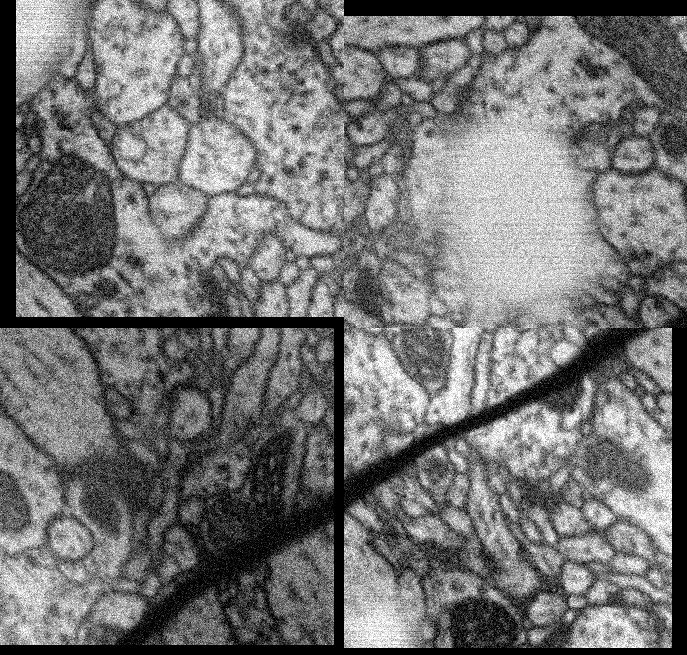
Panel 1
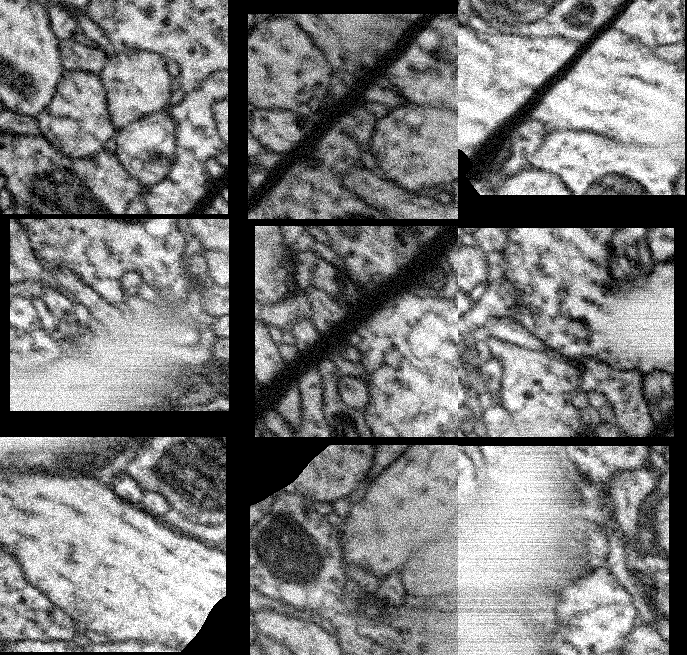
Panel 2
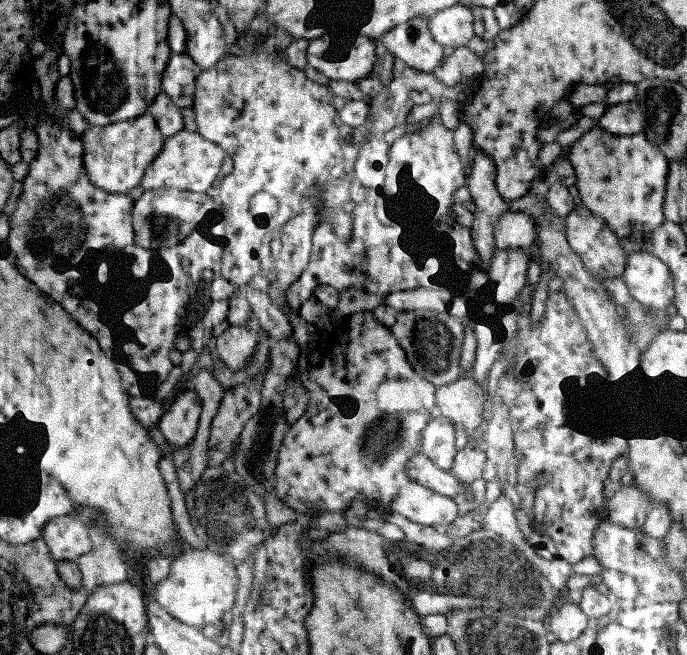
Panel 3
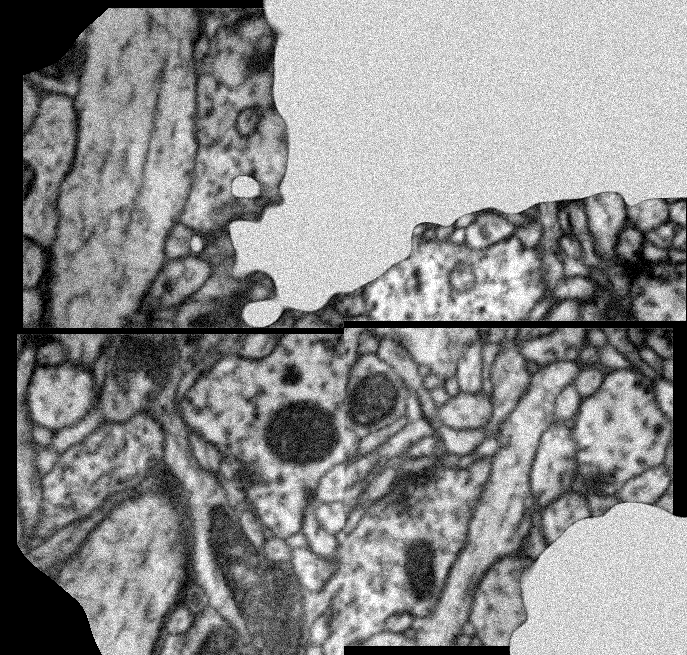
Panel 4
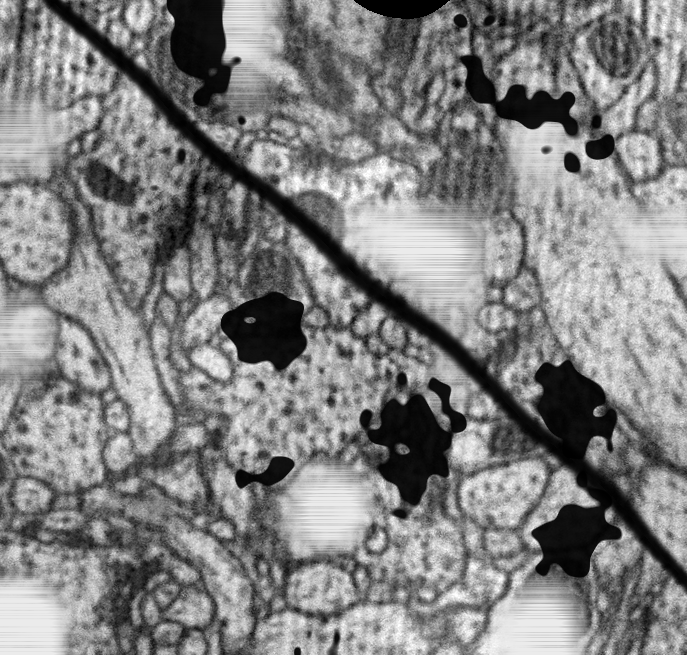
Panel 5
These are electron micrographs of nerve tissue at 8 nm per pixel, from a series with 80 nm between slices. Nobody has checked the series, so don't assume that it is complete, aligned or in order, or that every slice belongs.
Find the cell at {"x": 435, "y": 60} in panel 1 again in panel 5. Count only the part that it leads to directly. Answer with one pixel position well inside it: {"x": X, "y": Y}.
{"x": 192, "y": 608}

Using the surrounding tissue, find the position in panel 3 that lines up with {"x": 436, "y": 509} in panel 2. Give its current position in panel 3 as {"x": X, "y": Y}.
{"x": 383, "y": 9}

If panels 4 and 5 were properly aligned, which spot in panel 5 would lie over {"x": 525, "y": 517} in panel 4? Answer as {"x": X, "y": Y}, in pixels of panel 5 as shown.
{"x": 70, "y": 307}

